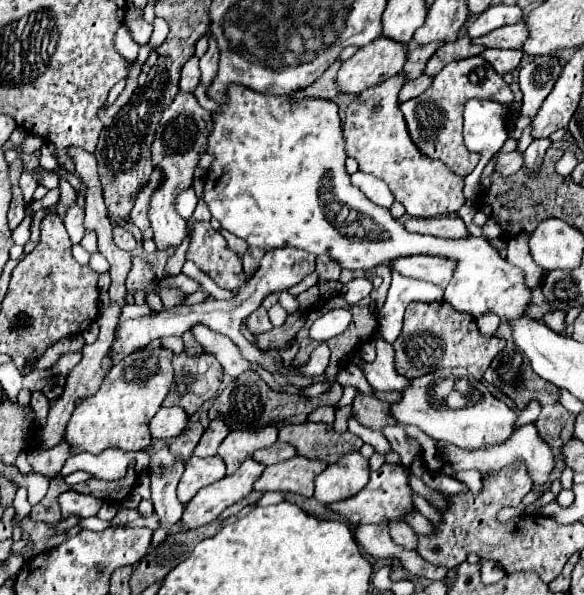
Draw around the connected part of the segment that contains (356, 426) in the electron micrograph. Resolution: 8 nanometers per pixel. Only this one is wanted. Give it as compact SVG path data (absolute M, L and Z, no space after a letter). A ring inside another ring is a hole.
M354 416L348 420L348 429L353 434L359 436L364 443L372 445L377 453L385 456L385 454L391 451L391 446L381 431L373 431L361 426Z

